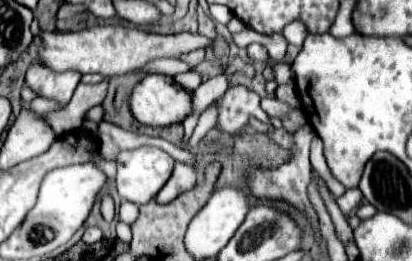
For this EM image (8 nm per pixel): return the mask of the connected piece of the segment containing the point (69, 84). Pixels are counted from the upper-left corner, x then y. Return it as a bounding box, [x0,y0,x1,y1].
[26,62,80,102]

